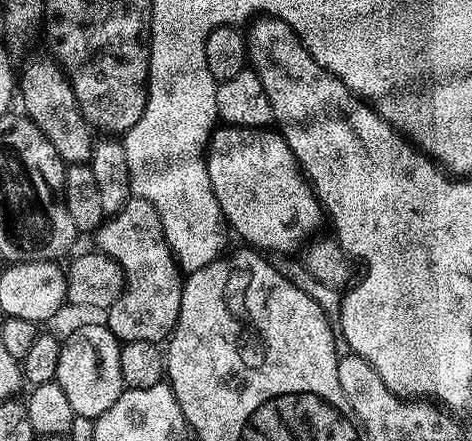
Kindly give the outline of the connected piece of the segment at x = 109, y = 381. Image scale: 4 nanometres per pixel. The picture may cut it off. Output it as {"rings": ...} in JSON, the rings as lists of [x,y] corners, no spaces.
{"rings":[[[106,324],[83,325],[75,329],[66,338],[62,338],[60,347],[60,359],[57,361],[55,382],[65,391],[69,403],[77,417],[97,418],[125,391],[121,379],[121,344],[113,331],[108,329]]]}

